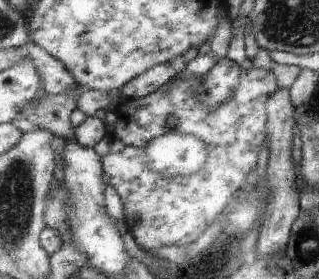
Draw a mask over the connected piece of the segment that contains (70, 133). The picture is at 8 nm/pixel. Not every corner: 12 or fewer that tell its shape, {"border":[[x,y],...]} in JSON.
{"border":[[83,88],[34,99],[20,117],[74,141],[71,115]]}

